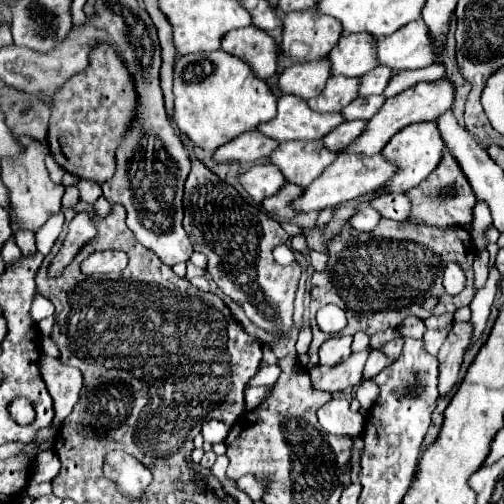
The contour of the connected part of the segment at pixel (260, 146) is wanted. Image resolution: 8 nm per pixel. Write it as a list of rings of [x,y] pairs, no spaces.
[[[249,131],[233,141],[225,143],[215,151],[217,161],[239,161],[239,163],[255,163],[255,161],[269,161],[273,149],[277,149],[279,141],[265,137],[263,133]]]

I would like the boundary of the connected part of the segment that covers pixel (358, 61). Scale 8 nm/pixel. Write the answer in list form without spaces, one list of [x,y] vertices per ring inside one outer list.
[[[343,33],[337,47],[329,53],[333,75],[347,75],[347,77],[363,77],[371,69],[379,65],[377,59],[377,37],[369,37],[367,33]]]

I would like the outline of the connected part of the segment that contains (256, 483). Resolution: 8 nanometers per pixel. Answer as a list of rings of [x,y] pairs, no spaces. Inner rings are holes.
[[[243,475],[241,479],[237,479],[237,485],[241,485],[239,489],[245,491],[253,501],[259,501],[267,491],[267,479],[259,479],[253,475]]]

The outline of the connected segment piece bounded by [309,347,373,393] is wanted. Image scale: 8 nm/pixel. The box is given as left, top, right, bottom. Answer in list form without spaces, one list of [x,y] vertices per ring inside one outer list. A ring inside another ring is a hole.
[[[367,347],[367,349],[359,351],[359,353],[351,353],[351,357],[347,361],[341,361],[341,365],[335,365],[335,367],[317,365],[317,367],[309,369],[313,387],[333,393],[333,391],[343,391],[347,387],[359,385],[361,379],[363,379],[365,361],[367,361],[371,351],[373,349]]]

